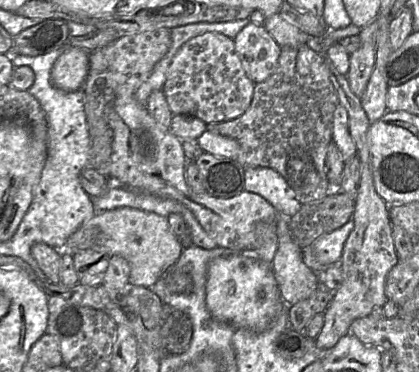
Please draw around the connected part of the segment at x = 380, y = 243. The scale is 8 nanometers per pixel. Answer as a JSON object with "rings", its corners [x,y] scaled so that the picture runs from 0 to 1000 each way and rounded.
{"rings":[[[776,153],[785,185],[785,207],[797,228],[809,266],[833,315],[833,355],[842,371],[852,422],[862,435],[862,484],[842,573],[845,613],[833,629],[816,680],[811,720],[816,763],[797,785],[790,815],[773,839],[773,874],[752,911],[752,927],[768,941],[792,938],[811,909],[833,895],[842,863],[876,852],[895,823],[916,823],[926,801],[919,793],[921,745],[928,728],[952,704],[943,667],[931,554],[902,524],[888,465],[883,406],[876,360],[883,323],[866,293],[864,272],[835,237],[826,202],[816,202],[783,153]]]}

